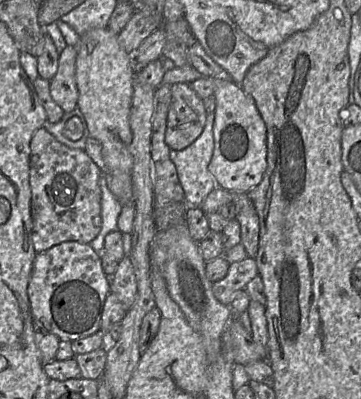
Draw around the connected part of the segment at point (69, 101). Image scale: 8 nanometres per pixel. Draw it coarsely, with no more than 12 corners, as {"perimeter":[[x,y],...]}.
{"perimeter":[[76,48],[59,54],[51,97],[66,113],[78,103]]}

